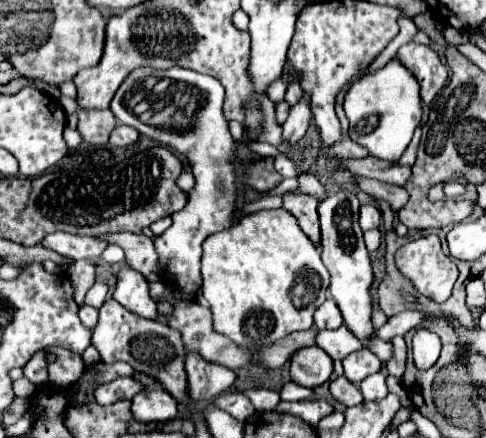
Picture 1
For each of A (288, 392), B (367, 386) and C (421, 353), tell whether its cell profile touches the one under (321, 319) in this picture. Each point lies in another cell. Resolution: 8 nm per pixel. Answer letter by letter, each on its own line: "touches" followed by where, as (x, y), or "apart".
A: apart
B: apart
C: apart

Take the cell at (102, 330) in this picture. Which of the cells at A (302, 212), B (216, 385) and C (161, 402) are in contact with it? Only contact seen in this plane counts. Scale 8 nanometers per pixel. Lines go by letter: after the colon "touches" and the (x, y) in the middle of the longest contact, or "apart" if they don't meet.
A: apart
B: touches (186, 377)
C: touches (170, 394)

